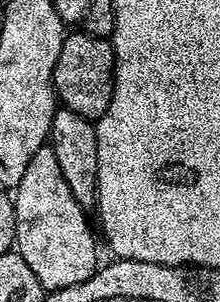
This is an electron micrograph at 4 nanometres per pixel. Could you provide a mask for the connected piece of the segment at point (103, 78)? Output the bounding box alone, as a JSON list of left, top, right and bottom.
[53,32,115,120]

